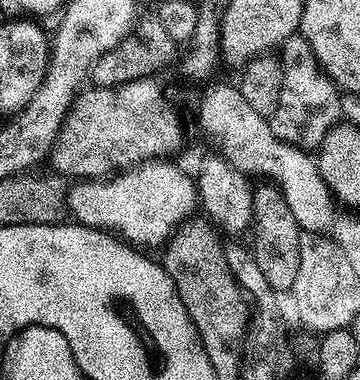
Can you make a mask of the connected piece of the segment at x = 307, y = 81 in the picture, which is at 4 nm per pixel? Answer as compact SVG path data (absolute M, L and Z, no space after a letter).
M301 35L289 37L282 44L280 60L284 71L284 87L280 91L280 107L269 118L272 131L280 140L297 149L317 150L331 128L343 120L342 97L334 81L318 65L312 47Z

